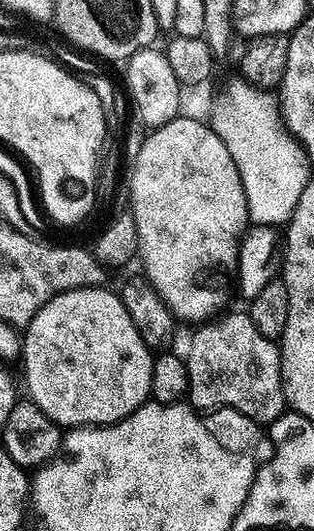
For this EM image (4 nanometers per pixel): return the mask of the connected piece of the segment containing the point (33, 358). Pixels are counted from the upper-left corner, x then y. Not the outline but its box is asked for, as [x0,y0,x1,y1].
[21,286,153,428]

